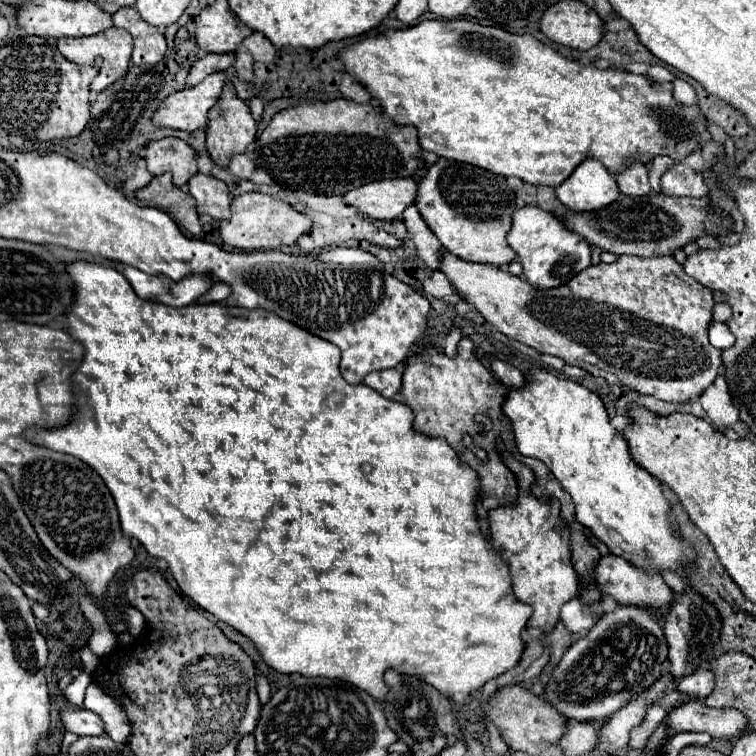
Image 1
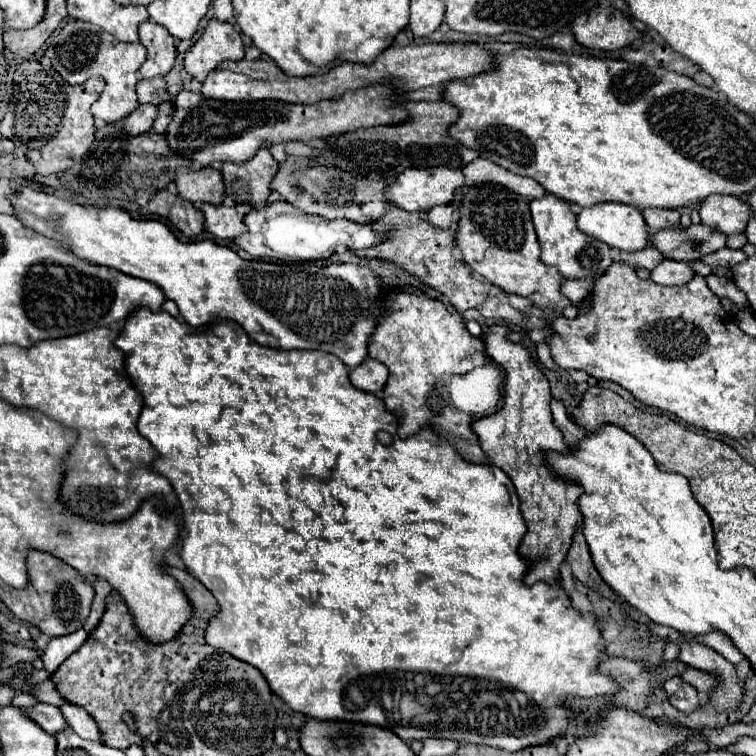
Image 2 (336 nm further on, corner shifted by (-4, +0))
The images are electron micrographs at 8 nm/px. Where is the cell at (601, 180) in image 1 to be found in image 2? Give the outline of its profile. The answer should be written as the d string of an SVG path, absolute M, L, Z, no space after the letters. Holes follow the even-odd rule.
M595 203L577 213L577 227L609 247L639 251L647 247L647 227L643 215L625 203Z

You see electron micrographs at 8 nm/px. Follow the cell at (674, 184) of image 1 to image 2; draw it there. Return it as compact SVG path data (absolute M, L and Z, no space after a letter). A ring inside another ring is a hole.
M711 195L699 203L701 223L727 235L743 233L751 217L749 205L731 195Z

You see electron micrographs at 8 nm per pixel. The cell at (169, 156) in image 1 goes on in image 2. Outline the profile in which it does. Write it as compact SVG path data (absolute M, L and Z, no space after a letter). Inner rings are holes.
M179 167L175 171L175 185L179 195L191 203L221 203L223 201L223 179L213 167L203 167L193 171L189 167Z

